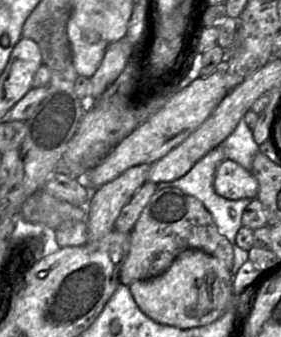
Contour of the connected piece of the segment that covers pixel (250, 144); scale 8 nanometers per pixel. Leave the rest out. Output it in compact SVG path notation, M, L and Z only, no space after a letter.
M244 117L221 145L226 159L238 163L248 171L252 170L253 158L259 145L254 141L252 130L247 126Z

